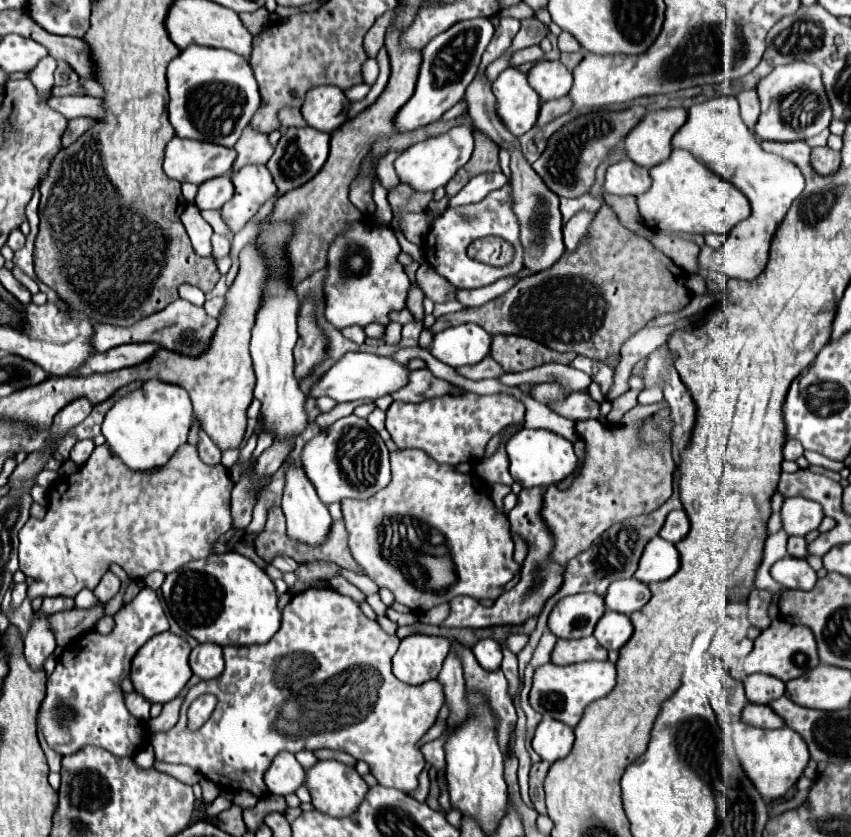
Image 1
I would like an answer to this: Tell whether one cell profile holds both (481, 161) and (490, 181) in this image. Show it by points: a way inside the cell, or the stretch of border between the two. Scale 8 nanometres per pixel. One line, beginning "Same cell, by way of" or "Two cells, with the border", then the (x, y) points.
Two cells, with the border (449, 197), (458, 194), (474, 176), (486, 172), (501, 171)

